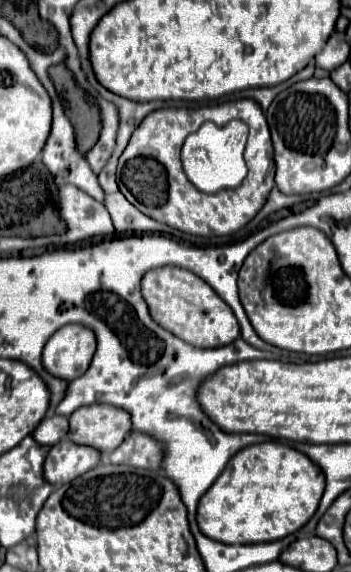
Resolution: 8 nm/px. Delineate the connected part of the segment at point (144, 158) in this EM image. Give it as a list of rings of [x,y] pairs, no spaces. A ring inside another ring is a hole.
[[[239,99],[221,105],[202,106],[197,108],[169,107],[149,113],[139,129],[131,135],[127,149],[119,157],[117,179],[127,185],[131,195],[135,197],[135,207],[147,217],[171,225],[189,235],[213,237],[213,235],[231,235],[243,229],[265,205],[269,191],[273,189],[271,179],[273,169],[273,143],[269,135],[267,121],[259,103],[251,99]],[[231,119],[241,119],[249,125],[249,141],[245,149],[245,161],[249,167],[247,177],[243,179],[239,189],[223,189],[221,193],[203,193],[199,191],[185,175],[181,167],[181,145],[185,137],[197,131],[205,121],[225,123]]]

